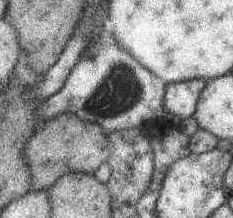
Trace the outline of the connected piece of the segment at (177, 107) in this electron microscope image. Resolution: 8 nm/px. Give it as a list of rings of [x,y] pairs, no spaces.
[[[194,79],[167,84],[166,108],[168,112],[182,119],[194,117],[198,112],[202,92],[208,84],[210,84],[209,79]]]

